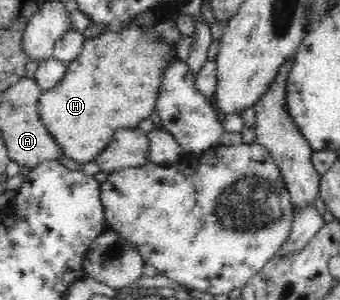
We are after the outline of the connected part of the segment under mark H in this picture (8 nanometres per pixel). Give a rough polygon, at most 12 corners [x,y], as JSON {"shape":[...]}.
{"shape":[[150,26],[95,31],[39,116],[93,162],[155,111],[176,46]]}

